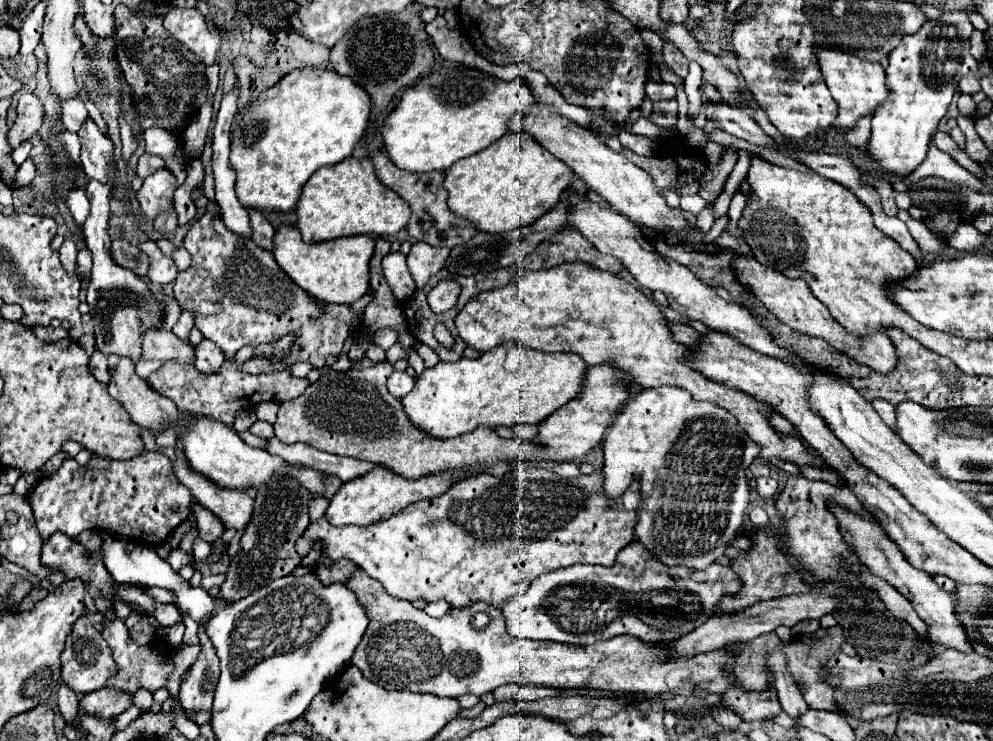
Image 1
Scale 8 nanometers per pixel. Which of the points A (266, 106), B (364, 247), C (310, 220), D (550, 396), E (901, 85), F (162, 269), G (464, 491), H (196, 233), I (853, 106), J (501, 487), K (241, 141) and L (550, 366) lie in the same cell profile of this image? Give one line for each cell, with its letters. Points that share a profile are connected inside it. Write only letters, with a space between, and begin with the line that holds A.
A K
B
C
D L
E
F
G J
H
I

